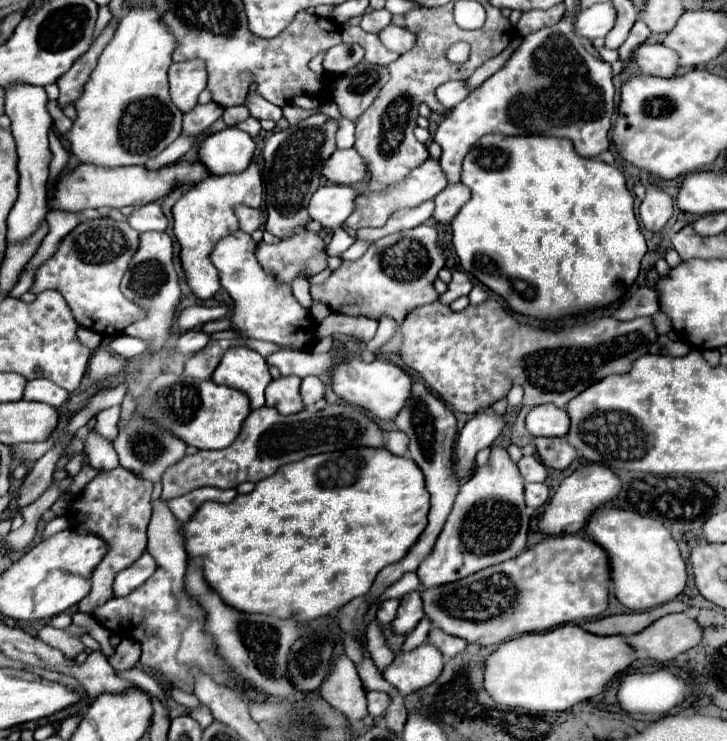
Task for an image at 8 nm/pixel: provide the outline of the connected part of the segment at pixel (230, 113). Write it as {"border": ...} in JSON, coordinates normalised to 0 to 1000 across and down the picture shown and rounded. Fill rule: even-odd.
{"border":[[[319,143],[319,146],[311,146],[308,148],[308,167],[311,170],[325,170],[330,167],[333,162],[338,162],[344,154],[341,154],[341,146],[338,143]]]}

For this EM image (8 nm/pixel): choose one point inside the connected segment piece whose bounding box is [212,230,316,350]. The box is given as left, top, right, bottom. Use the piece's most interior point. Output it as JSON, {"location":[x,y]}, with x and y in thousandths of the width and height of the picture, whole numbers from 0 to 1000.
{"location":[363,417]}

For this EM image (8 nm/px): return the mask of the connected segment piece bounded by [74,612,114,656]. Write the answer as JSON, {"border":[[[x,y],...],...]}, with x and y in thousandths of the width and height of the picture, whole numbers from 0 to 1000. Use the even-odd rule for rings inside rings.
{"border":[[[107,826],[107,829],[102,831],[102,839],[110,842],[113,848],[121,848],[121,856],[138,869],[138,874],[143,877],[146,885],[151,885],[151,883],[157,880],[157,874],[154,874],[151,866],[149,866],[149,861],[151,861],[151,850],[146,850],[129,831],[116,831],[116,829]]]}

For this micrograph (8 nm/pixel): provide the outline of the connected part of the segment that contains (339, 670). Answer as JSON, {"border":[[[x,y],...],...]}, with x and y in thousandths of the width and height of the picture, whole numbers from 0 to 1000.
{"border":[[[459,885],[457,901],[440,926],[440,939],[481,974],[495,974],[506,966],[498,918],[490,899],[476,885]]]}

